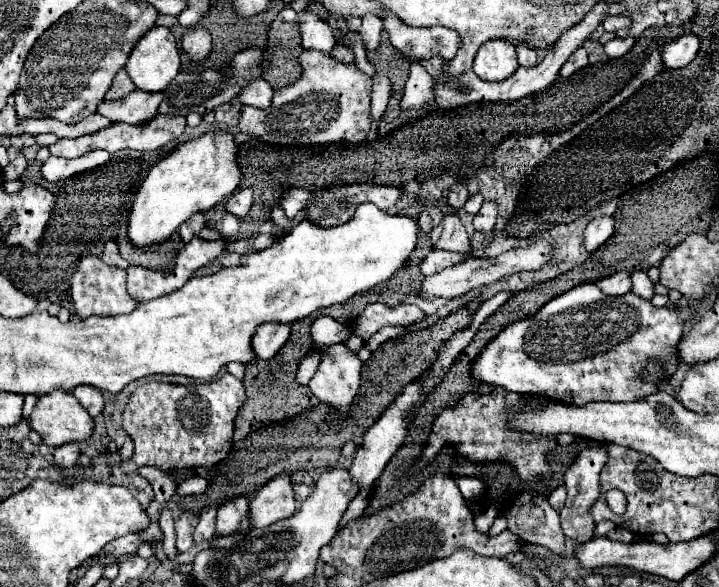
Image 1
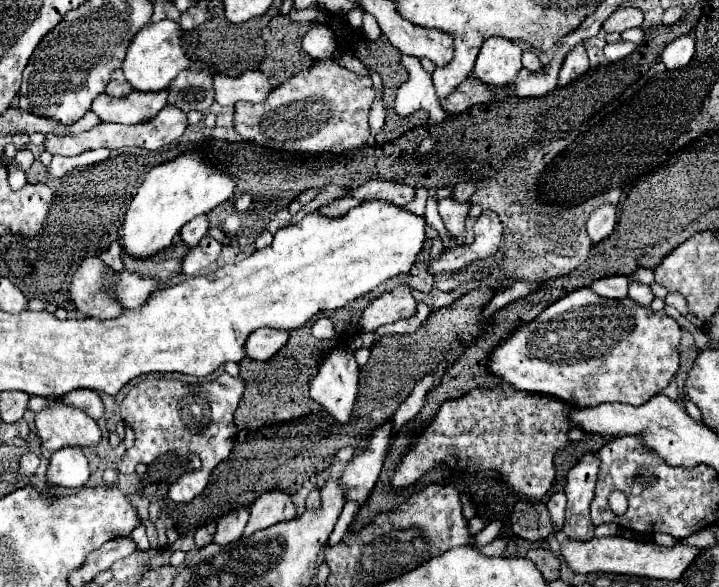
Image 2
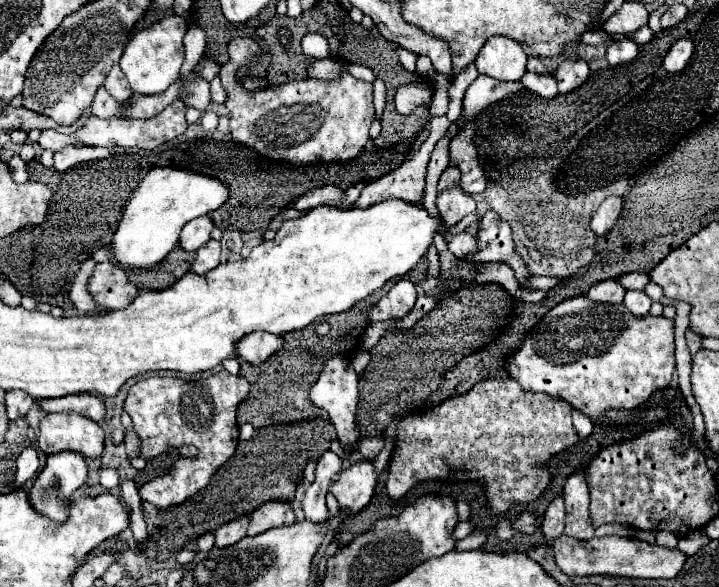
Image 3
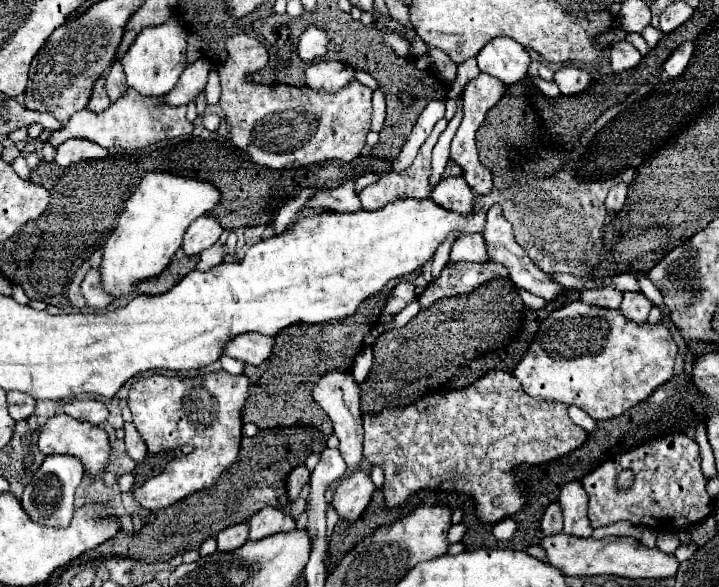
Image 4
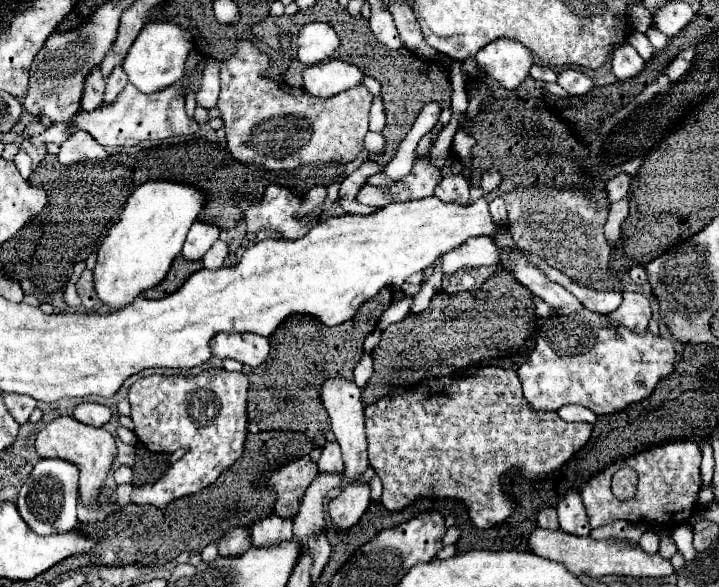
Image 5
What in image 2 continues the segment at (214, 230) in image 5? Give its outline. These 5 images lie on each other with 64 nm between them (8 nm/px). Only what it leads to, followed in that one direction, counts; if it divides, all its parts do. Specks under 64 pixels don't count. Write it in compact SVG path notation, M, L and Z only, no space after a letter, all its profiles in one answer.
M196 216L194 220L190 220L188 224L184 224L184 228L180 230L180 238L184 240L184 244L188 248L194 248L208 232L210 224L208 224L208 218L206 216Z

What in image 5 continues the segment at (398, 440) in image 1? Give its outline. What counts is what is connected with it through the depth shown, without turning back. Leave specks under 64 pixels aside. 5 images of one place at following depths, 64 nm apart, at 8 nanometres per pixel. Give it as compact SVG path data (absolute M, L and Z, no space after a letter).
M352 482L342 490L342 494L338 498L330 500L328 514L332 518L332 524L338 530L348 530L362 518L368 504L370 504L368 484Z

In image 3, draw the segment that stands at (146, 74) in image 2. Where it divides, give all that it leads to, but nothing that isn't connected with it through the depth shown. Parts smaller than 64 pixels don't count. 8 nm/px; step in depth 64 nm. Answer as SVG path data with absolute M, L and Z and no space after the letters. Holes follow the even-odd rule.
M164 16L158 24L148 26L140 30L126 46L122 58L120 58L120 68L128 78L128 84L136 94L152 96L164 92L170 84L174 84L180 76L180 66L184 64L184 34L188 30L186 18L184 16ZM204 57L197 63L193 70L198 72L204 79L210 82L218 75L219 69L219 64L216 64L213 60Z

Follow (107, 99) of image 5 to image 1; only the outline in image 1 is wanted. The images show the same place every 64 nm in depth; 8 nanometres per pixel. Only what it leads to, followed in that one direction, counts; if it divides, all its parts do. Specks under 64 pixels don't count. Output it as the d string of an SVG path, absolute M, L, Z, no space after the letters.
M120 70L120 72L114 76L110 90L106 92L106 100L118 100L118 98L130 94L132 90L136 90L136 86L134 86L132 80L128 78L128 74L126 74L124 70Z

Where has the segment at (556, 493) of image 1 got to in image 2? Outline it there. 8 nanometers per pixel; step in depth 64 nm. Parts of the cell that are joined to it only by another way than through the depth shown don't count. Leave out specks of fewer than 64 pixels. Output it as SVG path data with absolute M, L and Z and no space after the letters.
M564 492L554 494L548 500L548 510L550 510L550 524L554 528L554 532L560 532L564 526L564 508L566 508L566 496Z

